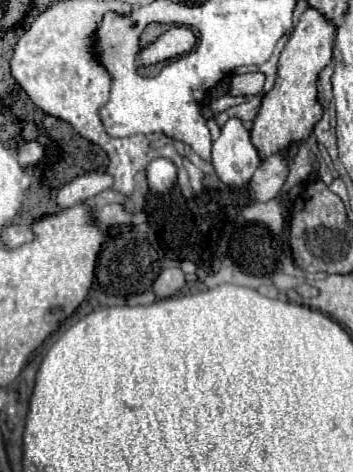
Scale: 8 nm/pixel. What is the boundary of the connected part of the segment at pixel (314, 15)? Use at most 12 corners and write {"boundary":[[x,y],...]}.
{"boundary":[[301,14],[251,128],[261,160],[321,120],[335,26]]}

